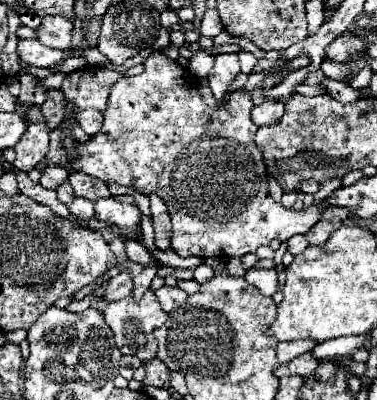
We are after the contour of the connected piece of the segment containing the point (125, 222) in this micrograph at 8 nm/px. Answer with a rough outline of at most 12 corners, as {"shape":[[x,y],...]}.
{"shape":[[114,198],[94,202],[96,218],[122,230],[140,226],[138,206]]}

